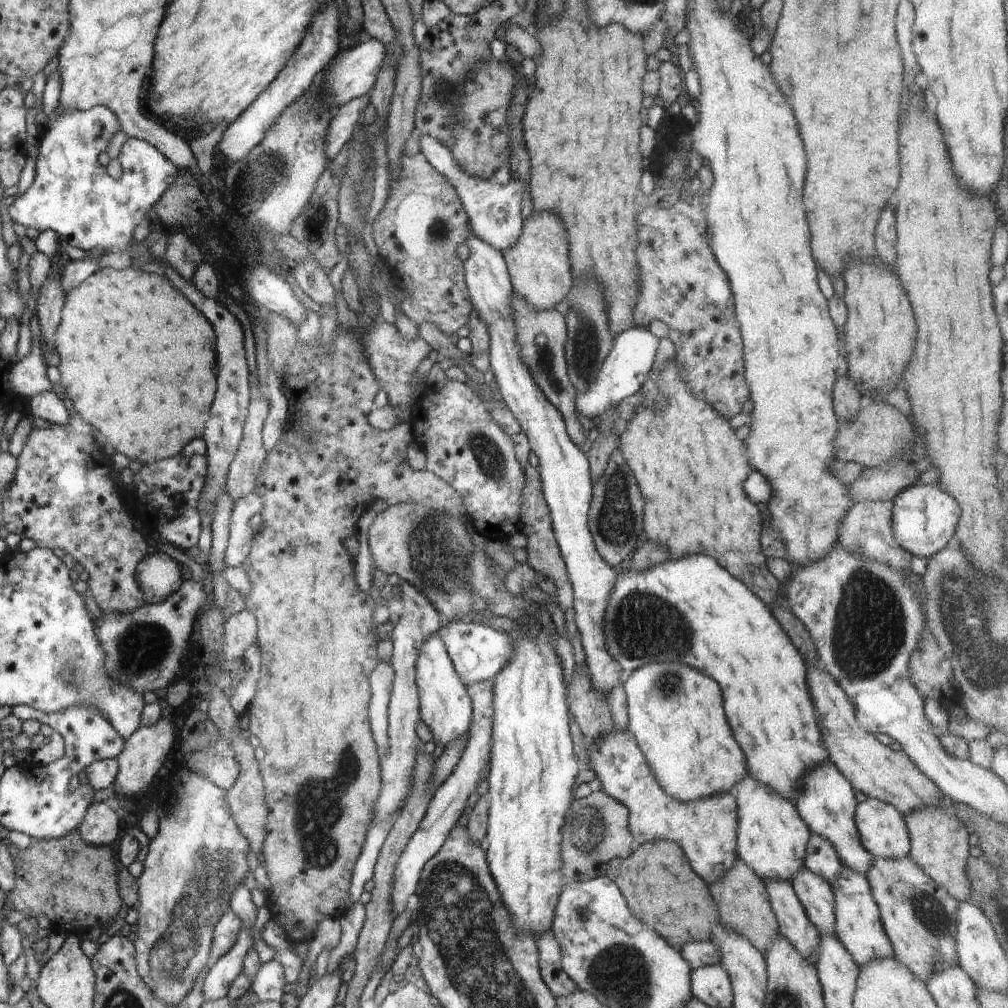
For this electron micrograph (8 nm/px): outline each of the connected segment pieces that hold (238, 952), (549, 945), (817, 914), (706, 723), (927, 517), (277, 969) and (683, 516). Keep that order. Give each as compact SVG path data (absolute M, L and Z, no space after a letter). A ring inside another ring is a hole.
M244 926L238 933L234 946L209 967L202 982L204 1000L220 1000L227 996L230 984L243 972L243 960L254 946L250 928Z
M548 929L544 934L534 936L538 949L539 969L542 980L556 1000L566 998L576 990L576 983L562 970L561 952L554 932Z
M808 868L800 870L791 880L798 900L802 903L810 922L819 934L836 932L833 888L822 876L812 874Z
M674 661L641 666L625 675L628 729L660 788L678 802L733 792L747 771L746 758L724 712L720 686L702 672Z
M937 483L910 485L901 490L893 501L892 534L894 540L912 556L930 558L946 547L955 537L960 507L950 494L944 492Z
M276 960L262 963L260 970L251 981L252 992L258 996L258 1000L266 1002L268 1000L281 1002L284 996L284 986L284 968Z
M674 359L668 362L664 370L651 370L639 392L644 396L644 404L634 412L634 418L626 423L626 430L619 438L619 449L636 478L642 498L646 498L643 531L648 541L666 544L672 558L686 554L705 554L714 558L728 574L748 586L764 606L778 603L780 585L766 566L767 558L760 548L760 536L766 522L762 520L760 508L746 496L742 488L748 474L753 471L746 458L744 439L736 436L727 418L722 418L708 402L696 398L688 390ZM658 396L668 398L666 410L662 412L656 410Z

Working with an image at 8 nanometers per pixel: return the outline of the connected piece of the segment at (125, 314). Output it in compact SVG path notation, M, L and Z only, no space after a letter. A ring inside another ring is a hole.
M131 266L123 270L105 268L98 273L95 272L81 287L65 294L60 326L58 326L56 336L54 336L54 349L60 357L58 370L60 371L62 382L60 382L60 386L56 385L53 390L56 390L58 394L64 390L66 397L72 400L74 410L80 412L82 417L88 416L88 412L94 412L94 416L92 416L94 422L89 423L106 436L107 442L112 444L116 452L121 452L131 460L139 460L144 465L150 465L156 461L172 458L180 454L186 443L189 443L192 439L201 438L217 388L215 342L215 330L209 320L201 312L198 312L196 307L192 306L176 288L172 288L166 278L156 276L156 273L147 273L138 270L138 268L132 268ZM98 280L102 284L110 284L110 286L116 284L118 294L98 294Z

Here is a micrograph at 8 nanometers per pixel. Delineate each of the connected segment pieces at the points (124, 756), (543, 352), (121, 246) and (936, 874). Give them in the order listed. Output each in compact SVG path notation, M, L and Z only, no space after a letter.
M162 715L161 719L152 726L141 727L132 736L125 739L125 749L115 759L119 764L119 771L116 775L113 786L120 788L118 793L126 792L126 796L132 796L134 792L144 790L156 772L162 768L169 757L170 749L175 744L175 728L170 720Z
M516 294L512 295L510 306L514 310L514 329L516 330L516 338L518 338L518 346L520 346L520 354L530 370L530 376L534 378L534 382L542 390L548 402L553 404L562 414L570 440L576 446L582 446L587 440L587 434L576 415L577 390L567 372L565 359L567 324L565 318L555 308L536 310L534 306L530 306L524 298L518 298Z
M98 105L88 110L56 108L48 116L48 125L42 129L39 136L34 182L9 206L10 218L27 229L38 232L54 231L71 246L91 253L95 250L101 250L105 254L118 254L120 250L134 251L132 243L135 227L148 219L154 204L182 173L149 142L128 137L120 154L122 174L117 178L110 176L107 168L98 162L98 155L107 152L113 137L120 129L120 120L109 107Z
M944 806L922 808L912 814L903 814L910 836L909 855L912 860L956 902L975 903L975 893L966 874L970 846L969 830L961 819L954 818Z

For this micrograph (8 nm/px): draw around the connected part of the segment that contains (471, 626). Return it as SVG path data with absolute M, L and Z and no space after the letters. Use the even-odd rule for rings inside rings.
M470 619L450 620L440 630L442 642L453 662L458 676L465 684L472 684L478 680L489 680L504 668L512 656L513 638L510 634L497 631L481 623L474 623Z

